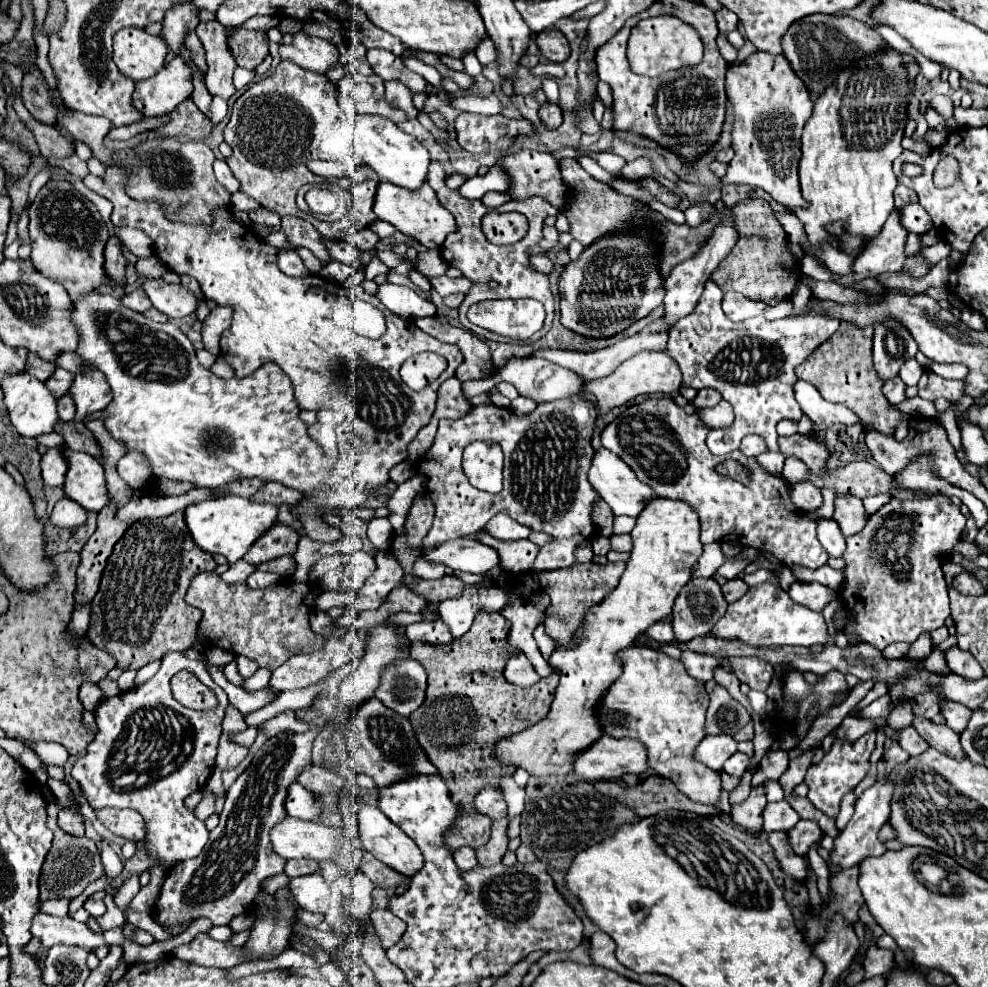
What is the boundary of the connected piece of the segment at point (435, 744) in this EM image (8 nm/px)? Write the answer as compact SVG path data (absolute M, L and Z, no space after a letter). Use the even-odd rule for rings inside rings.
M478 613L470 633L462 635L460 639L454 639L442 647L424 645L418 641L410 647L410 655L418 659L428 673L428 689L426 701L408 719L414 725L414 733L426 757L448 783L452 801L456 805L466 805L466 813L454 821L454 829L446 831L446 849L454 853L460 847L478 849L484 845L476 851L478 865L484 867L498 865L506 853L506 821L492 823L490 817L478 815L472 803L486 783L500 783L502 777L510 777L514 773L514 766L502 765L492 759L492 747L498 737L520 733L522 729L542 721L549 712L560 679L559 674L553 673L541 678L540 685L528 689L508 683L502 671L510 653L516 651L514 647L506 645L508 629L510 621L504 615ZM428 663L444 663L448 669L442 671L442 675L434 675L430 673L432 665L428 667ZM542 688L543 691L540 691Z

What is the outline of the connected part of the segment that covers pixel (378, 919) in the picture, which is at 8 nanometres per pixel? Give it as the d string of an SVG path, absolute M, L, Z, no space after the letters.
M374 909L374 913L370 913L370 919L374 923L376 933L382 939L384 949L392 947L402 937L402 933L406 929L406 925L398 917L394 917L388 909Z

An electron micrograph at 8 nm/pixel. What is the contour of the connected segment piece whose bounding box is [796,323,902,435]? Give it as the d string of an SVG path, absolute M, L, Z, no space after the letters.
M842 323L840 329L826 339L802 365L798 365L796 375L802 381L812 383L826 401L842 403L848 409L854 409L866 431L874 429L878 433L894 435L896 425L902 421L902 411L898 411L882 393L882 381L872 365L872 327L856 327Z

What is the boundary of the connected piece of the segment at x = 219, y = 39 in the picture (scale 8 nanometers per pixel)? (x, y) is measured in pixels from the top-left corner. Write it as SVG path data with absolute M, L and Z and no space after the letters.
M218 21L200 23L196 27L196 35L200 37L206 49L206 61L208 61L206 87L210 95L230 99L232 93L236 91L232 85L232 73L238 65L234 61L234 55L230 53L230 47L226 45L226 37L228 37L226 27L218 25Z

